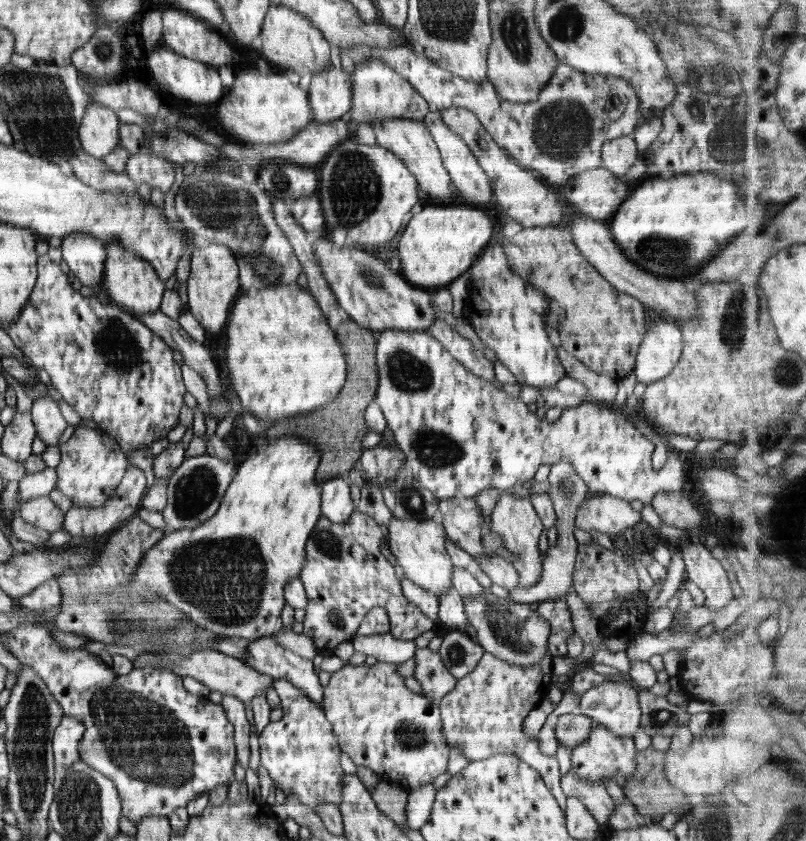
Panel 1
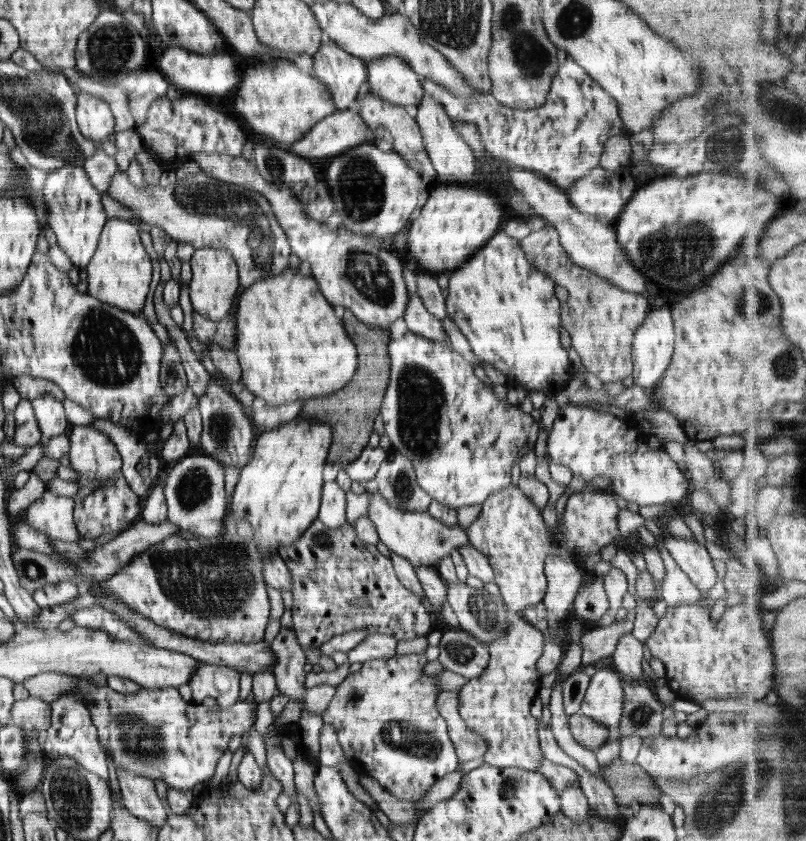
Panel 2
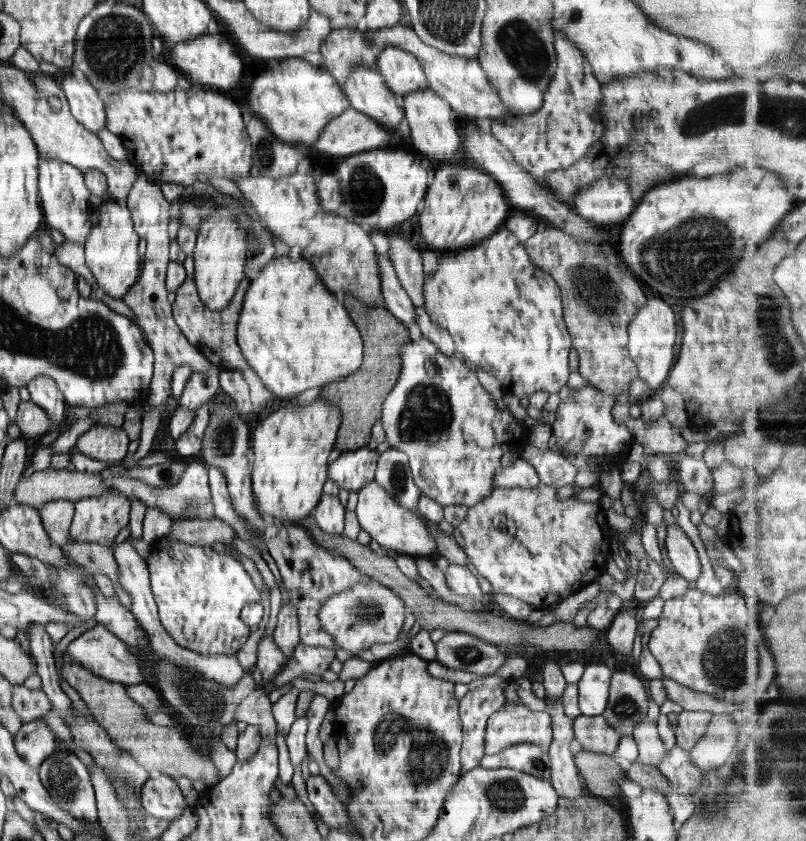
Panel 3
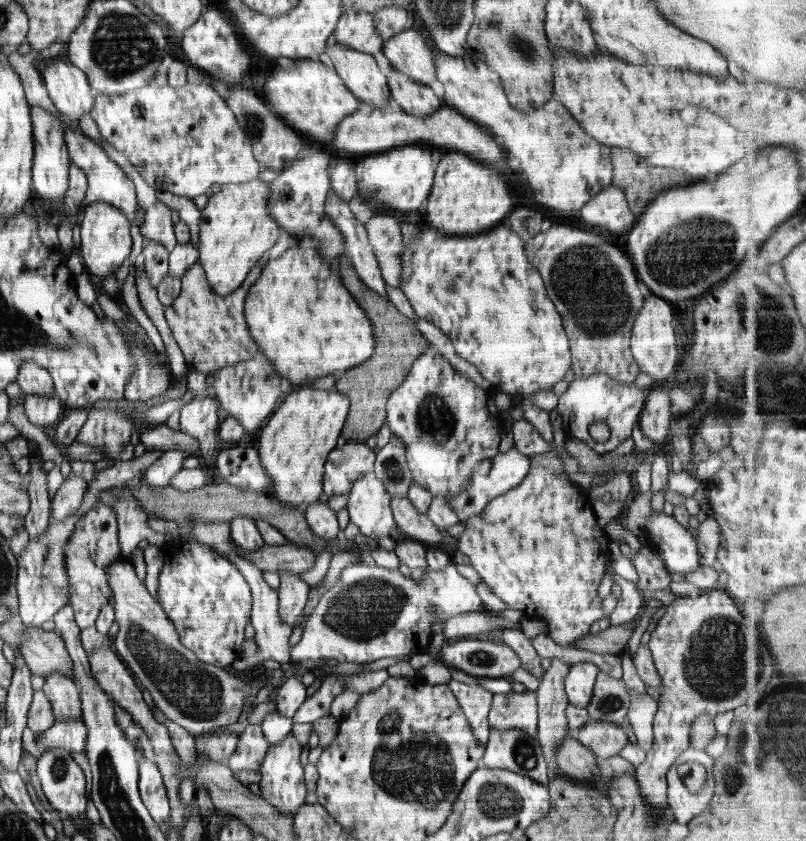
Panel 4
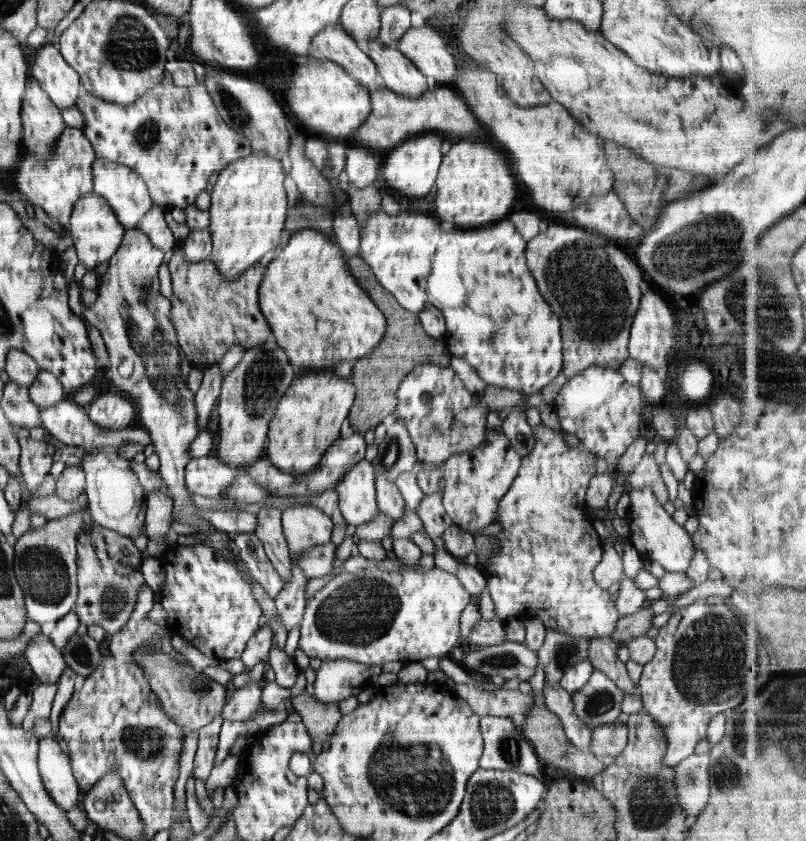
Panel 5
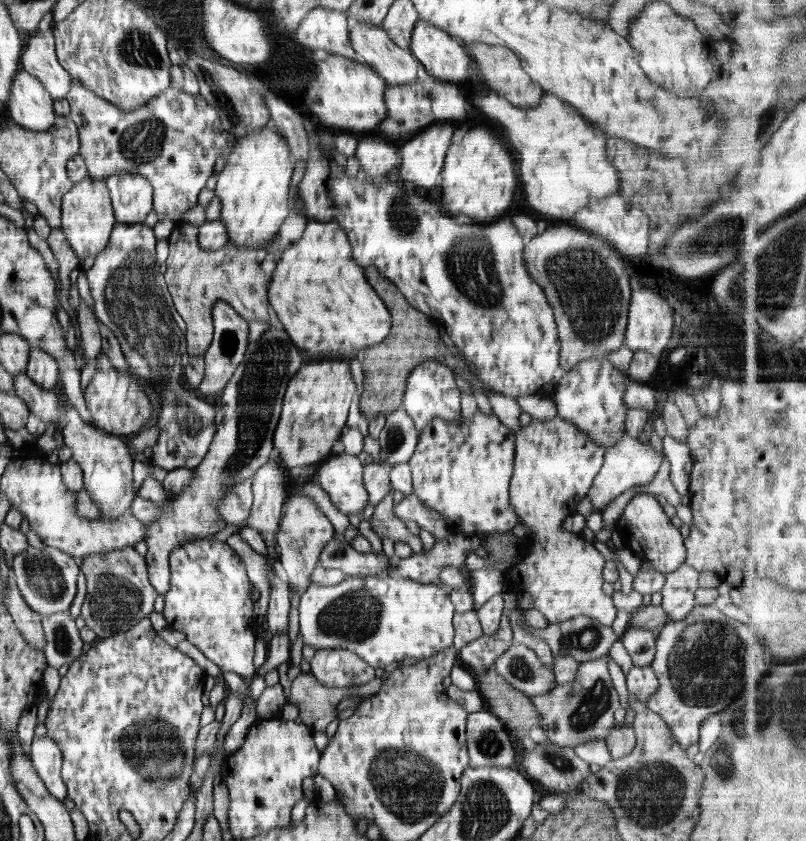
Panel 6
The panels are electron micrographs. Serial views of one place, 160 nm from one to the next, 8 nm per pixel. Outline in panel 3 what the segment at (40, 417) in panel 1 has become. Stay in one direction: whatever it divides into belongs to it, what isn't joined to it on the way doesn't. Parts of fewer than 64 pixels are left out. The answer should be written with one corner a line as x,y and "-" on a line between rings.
36,376
26,388
30,391
30,401
48,414
51,424
57,427
65,424
64,410
67,403
56,382
50,376

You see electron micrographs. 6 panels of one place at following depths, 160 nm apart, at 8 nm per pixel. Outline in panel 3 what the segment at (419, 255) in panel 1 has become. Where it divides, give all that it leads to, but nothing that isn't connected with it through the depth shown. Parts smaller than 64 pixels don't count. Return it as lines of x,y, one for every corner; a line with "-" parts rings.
442,165
436,168
434,180
428,187
425,196
424,206
418,214
420,234
422,236
422,243
418,248
432,250
436,253
459,251
479,243
503,228
506,225
507,217
511,215
512,211
512,208
508,210
510,202
503,192
503,188
495,181
493,176
484,171
478,172
474,168
458,165

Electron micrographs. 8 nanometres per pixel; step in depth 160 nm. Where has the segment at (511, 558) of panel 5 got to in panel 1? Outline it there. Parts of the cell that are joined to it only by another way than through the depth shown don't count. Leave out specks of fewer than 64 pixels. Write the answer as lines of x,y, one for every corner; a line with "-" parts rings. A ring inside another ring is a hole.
516,492
502,493
496,501
494,510
489,514
489,528
492,535
497,534
506,550
518,554
518,559
511,562
519,576
519,587
534,586
540,579
543,562
540,560
542,552
538,547
538,538
542,534
543,524
537,515
530,497
518,496
-
605,493
592,494
578,507
575,526
586,532
597,530
612,536
640,522
640,516
626,500

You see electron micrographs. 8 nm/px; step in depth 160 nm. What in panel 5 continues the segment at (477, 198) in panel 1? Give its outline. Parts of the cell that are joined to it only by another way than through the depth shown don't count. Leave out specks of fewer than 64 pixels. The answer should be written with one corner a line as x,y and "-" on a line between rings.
378,38
367,40
367,45
366,54
376,65
377,74
382,76
387,89
405,97
418,98
432,87
427,76
397,48
384,44

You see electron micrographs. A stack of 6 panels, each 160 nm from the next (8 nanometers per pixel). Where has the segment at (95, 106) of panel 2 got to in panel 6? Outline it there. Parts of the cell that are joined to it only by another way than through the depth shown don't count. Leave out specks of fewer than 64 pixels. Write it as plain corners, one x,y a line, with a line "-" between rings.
36,30
30,35
21,52
20,68
40,80
53,100
64,99
73,78
57,59
53,32

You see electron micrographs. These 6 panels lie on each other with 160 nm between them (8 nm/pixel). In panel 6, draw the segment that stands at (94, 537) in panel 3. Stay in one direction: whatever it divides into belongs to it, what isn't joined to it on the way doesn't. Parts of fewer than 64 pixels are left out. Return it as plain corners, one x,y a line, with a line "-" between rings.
132,546
89,554
80,561
80,569
87,580
87,592
81,608
81,616
86,627
97,636
105,639
108,636
126,632
128,628
147,620
154,611
154,602
159,595
149,581
146,559

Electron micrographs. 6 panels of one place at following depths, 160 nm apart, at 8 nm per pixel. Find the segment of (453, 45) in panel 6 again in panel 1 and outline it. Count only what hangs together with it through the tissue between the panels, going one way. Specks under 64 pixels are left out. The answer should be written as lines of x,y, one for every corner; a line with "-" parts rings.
370,60
358,66
352,74
352,106
349,109
347,118
349,127
355,132
354,126
372,124
379,120
391,118
405,118
422,121
432,106
426,102
426,99
406,80
400,73
393,70
385,62

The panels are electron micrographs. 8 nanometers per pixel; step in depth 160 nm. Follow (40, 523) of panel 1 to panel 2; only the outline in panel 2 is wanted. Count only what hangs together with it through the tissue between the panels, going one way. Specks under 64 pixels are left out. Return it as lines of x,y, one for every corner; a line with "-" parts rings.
45,491
26,509
28,522
49,538
78,543
81,534
74,522
75,499

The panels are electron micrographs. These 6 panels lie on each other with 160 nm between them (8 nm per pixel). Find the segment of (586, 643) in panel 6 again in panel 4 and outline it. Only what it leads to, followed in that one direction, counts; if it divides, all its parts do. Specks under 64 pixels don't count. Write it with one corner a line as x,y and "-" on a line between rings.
557,658
551,659
551,664
548,669
545,670
540,682
537,693
537,737
540,744
543,746
545,752
547,768
552,778
558,778
565,776
557,766
557,760
555,759
555,752
562,742
562,739
569,734
568,721
565,715
565,710
569,706
569,700
565,691
565,678
568,674
571,665
562,662

